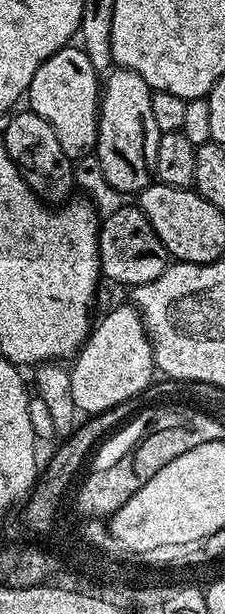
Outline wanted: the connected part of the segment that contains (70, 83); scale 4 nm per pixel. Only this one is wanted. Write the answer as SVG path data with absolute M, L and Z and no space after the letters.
M67 47L40 63L40 71L32 75L30 90L25 100L30 101L29 112L40 115L56 131L64 155L76 162L93 154L98 147L98 107L100 104L100 75L92 67L88 55L80 47Z

